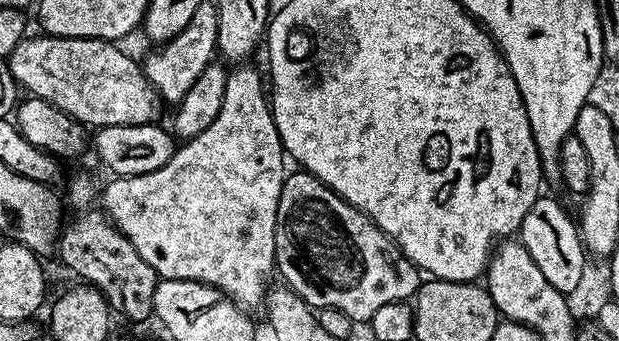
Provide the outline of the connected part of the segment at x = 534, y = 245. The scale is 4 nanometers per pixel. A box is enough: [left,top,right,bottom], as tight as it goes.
[518,197,584,293]

